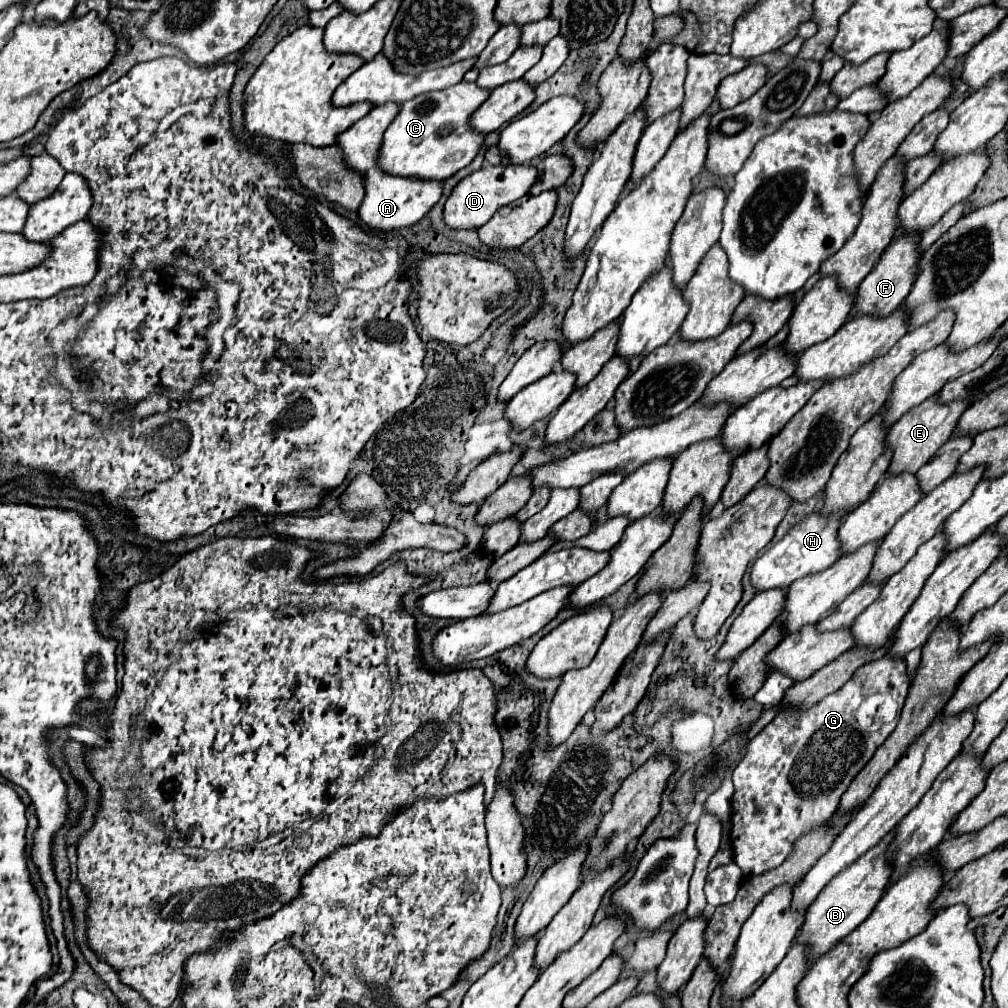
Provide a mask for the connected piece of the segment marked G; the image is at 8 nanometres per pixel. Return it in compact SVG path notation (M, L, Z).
M882 656L860 666L850 682L806 710L806 714L798 714L798 718L778 714L748 742L746 756L732 774L736 792L730 802L730 846L742 874L756 876L780 866L798 838L830 820L840 796L898 722L884 724L876 732L864 732L856 726L856 710L872 692L892 690L898 704L904 706L908 696L906 662Z

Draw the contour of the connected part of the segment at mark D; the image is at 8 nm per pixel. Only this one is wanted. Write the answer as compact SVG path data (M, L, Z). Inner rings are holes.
M522 164L522 166L484 166L476 172L472 172L470 176L462 178L454 186L452 194L448 196L448 200L444 204L442 218L444 218L446 226L452 230L478 228L478 226L486 224L500 206L506 206L506 204L522 198L524 194L528 194L528 190L536 178L538 178L536 166L526 166L526 164Z

